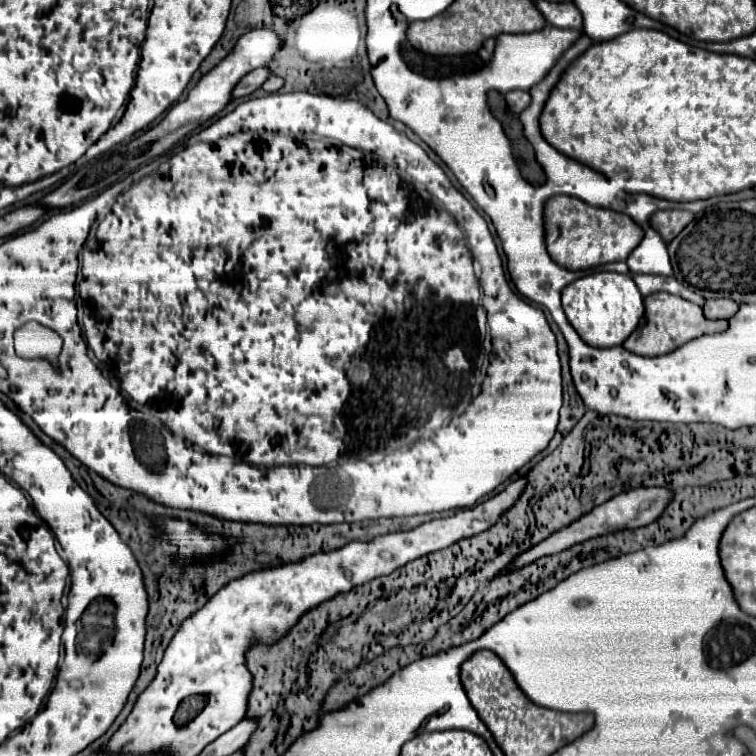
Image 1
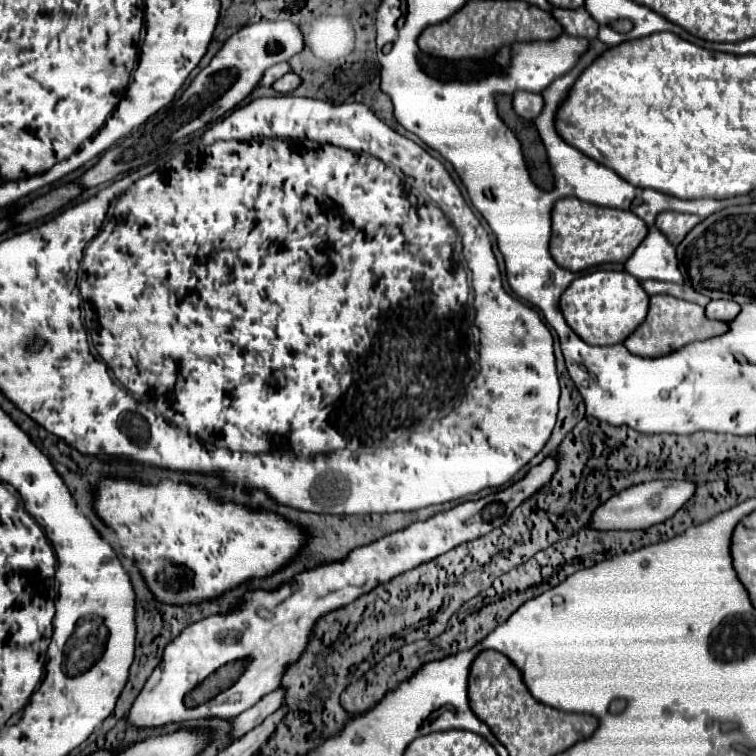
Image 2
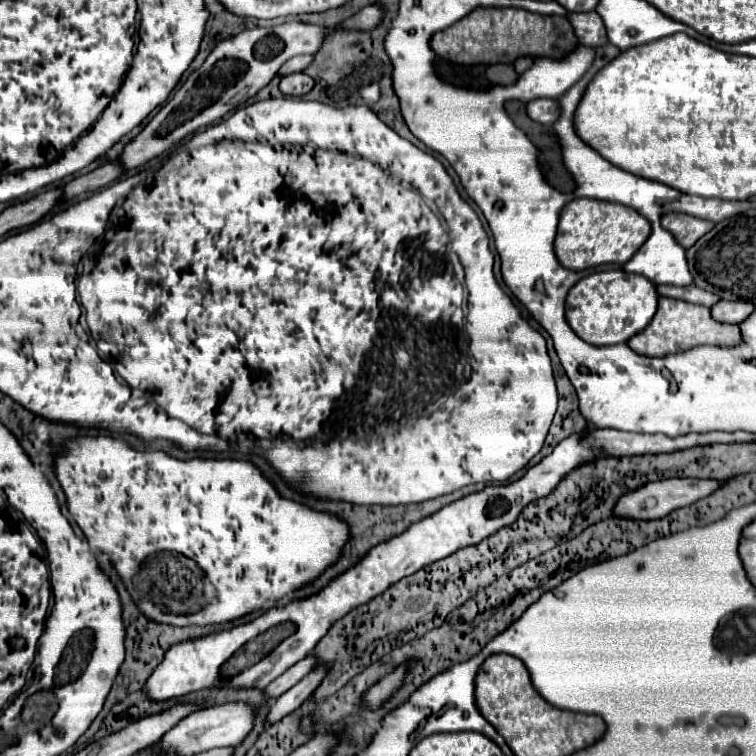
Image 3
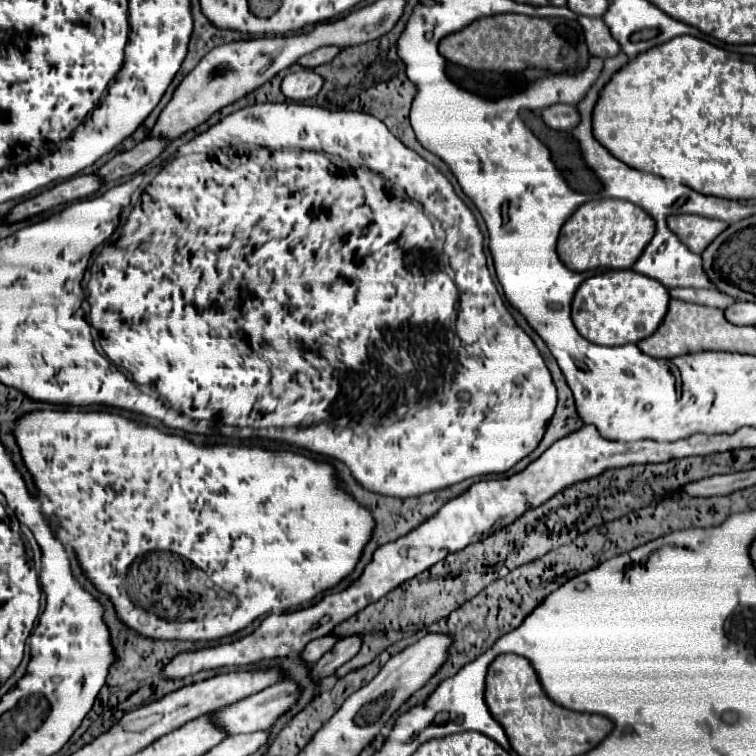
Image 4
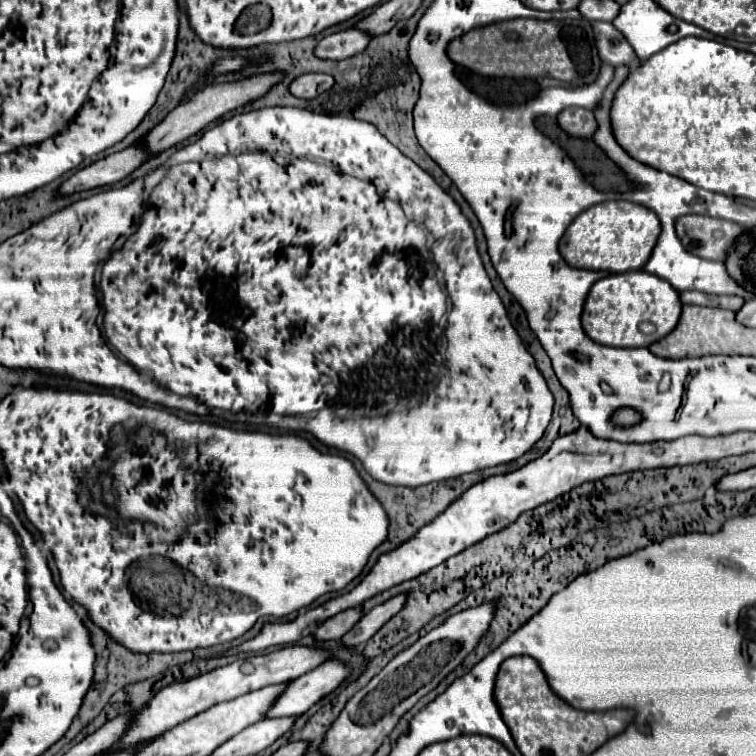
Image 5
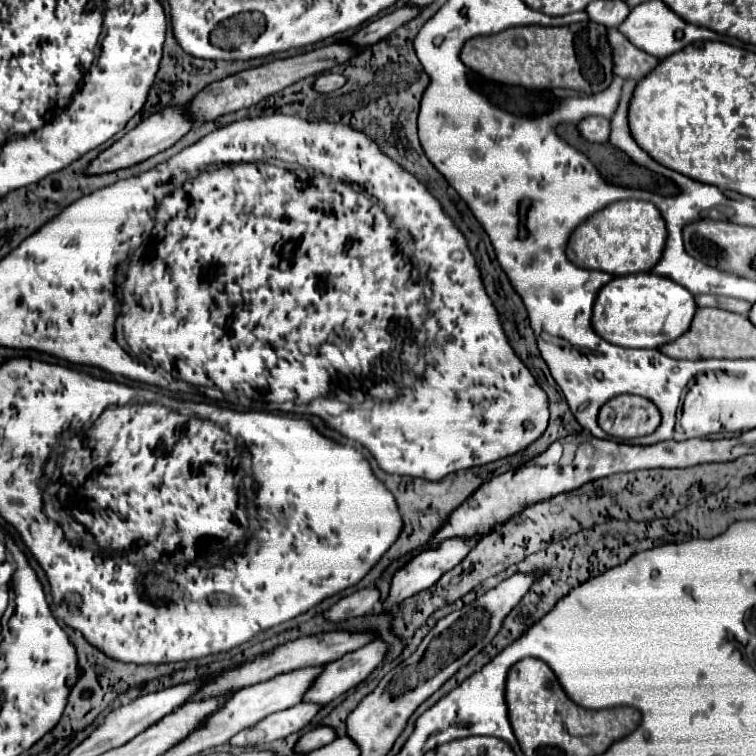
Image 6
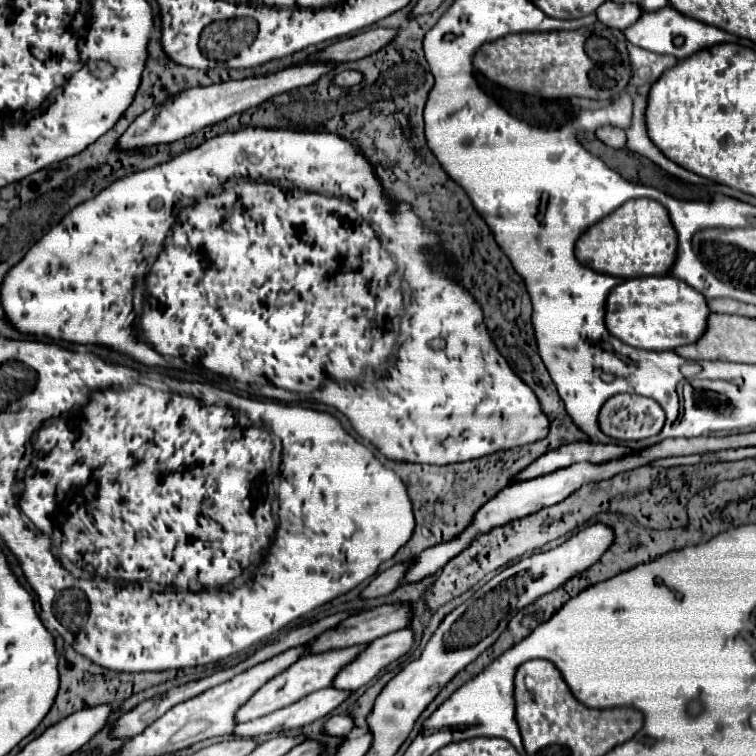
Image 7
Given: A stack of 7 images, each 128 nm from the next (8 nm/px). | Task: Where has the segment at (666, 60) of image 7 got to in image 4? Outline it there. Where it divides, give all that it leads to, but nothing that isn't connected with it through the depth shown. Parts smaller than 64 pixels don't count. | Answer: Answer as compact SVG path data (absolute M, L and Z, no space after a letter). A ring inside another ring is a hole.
M580 16L578 22L584 28L584 36L586 36L586 44L592 56L598 58L614 58L620 54L620 44L612 38L608 26L604 24L602 18L588 18L588 16Z

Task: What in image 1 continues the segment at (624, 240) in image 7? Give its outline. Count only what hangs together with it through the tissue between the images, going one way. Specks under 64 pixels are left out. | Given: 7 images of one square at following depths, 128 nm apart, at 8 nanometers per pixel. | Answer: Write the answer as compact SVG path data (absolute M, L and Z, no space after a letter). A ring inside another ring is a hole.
M552 196L544 206L546 248L552 260L568 270L588 270L600 264L626 260L644 238L644 230L628 216L590 206L572 196Z

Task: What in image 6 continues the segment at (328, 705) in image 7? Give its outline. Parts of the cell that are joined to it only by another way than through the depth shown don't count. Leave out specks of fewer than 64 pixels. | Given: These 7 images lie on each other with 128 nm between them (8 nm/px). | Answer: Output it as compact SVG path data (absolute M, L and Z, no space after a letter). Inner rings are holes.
M300 702L288 710L274 712L260 720L258 724L240 730L236 736L230 738L232 746L254 746L254 744L264 744L272 742L284 736L290 736L298 730L302 730L310 720L324 708L324 704L308 704Z

